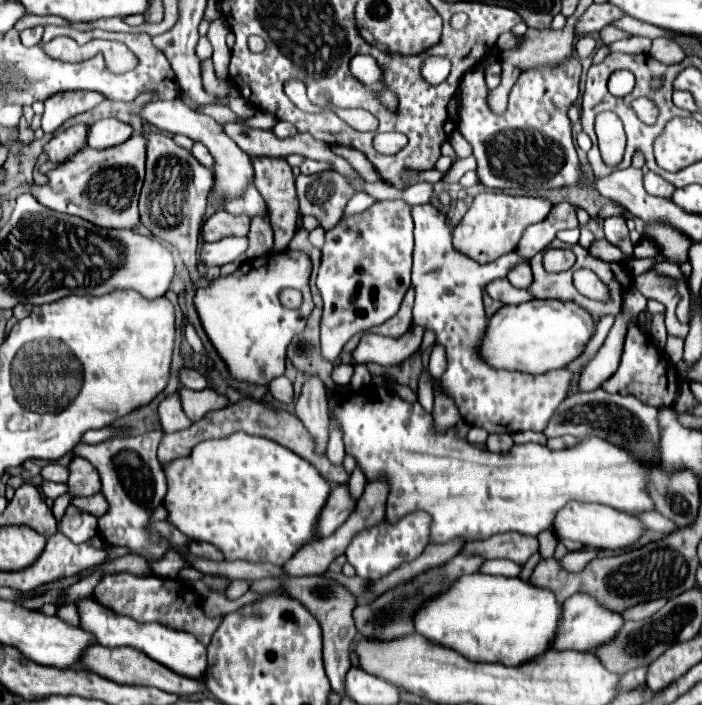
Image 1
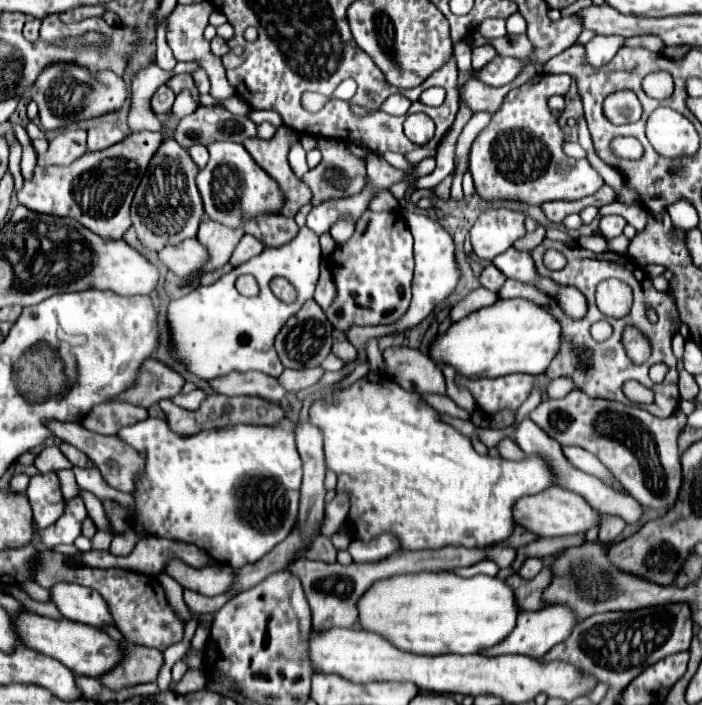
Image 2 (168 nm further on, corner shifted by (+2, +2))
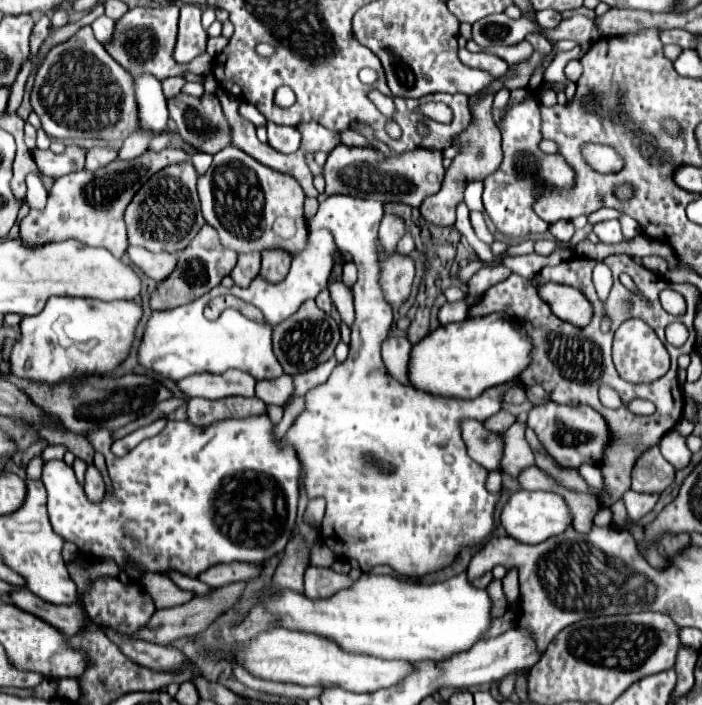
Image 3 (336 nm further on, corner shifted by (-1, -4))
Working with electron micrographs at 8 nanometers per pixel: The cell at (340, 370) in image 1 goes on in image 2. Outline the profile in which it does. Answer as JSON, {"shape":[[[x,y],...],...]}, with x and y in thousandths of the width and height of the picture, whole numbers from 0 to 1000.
{"shape":[[[443,522],[443,525],[403,525],[403,530],[395,536],[400,548],[406,548],[409,556],[423,556],[432,550],[446,548],[457,536],[460,525],[457,522]]]}

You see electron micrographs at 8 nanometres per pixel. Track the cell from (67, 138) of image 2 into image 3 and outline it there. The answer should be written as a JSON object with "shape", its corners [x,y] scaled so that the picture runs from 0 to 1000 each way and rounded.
{"shape":[[[97,207],[88,218],[77,218],[71,213],[54,213],[54,210],[46,216],[57,247],[71,250],[71,252],[85,252],[100,244],[117,241],[120,218],[123,218],[123,213],[114,207]]]}

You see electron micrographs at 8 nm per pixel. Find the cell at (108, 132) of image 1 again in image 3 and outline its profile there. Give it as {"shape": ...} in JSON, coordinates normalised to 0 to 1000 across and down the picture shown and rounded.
{"shape":[[[134,207],[123,216],[123,241],[137,241],[145,238],[148,233],[157,233],[160,227],[168,224],[168,213],[165,210],[154,210],[154,207]]]}

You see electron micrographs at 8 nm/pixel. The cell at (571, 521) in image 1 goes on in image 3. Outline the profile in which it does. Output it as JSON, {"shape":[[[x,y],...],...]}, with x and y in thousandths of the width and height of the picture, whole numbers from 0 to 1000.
{"shape":[[[738,695],[718,715],[715,729],[712,729],[712,743],[726,760],[732,760],[735,766],[746,772],[769,772],[786,760],[806,755],[806,749],[815,746],[815,729],[812,729],[806,709],[798,701]]]}

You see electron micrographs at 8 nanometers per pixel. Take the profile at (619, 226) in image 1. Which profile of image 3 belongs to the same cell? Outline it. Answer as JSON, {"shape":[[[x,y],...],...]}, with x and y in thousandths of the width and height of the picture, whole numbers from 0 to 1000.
{"shape":[[[866,312],[866,315],[855,315],[846,321],[846,329],[849,335],[863,343],[863,346],[877,346],[877,343],[886,343],[889,335],[883,329],[883,315],[880,312]]]}

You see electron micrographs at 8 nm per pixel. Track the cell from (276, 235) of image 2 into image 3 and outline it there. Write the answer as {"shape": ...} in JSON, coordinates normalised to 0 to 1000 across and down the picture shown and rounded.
{"shape":[[[390,352],[390,355],[376,355],[373,357],[373,383],[370,389],[382,397],[382,400],[402,400],[410,389],[416,363],[410,363],[407,355]]]}

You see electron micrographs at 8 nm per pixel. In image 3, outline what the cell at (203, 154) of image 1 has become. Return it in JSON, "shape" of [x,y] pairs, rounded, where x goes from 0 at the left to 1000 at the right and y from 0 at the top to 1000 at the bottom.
{"shape":[[[282,216],[282,218],[274,221],[274,233],[276,233],[276,238],[279,238],[282,247],[291,247],[299,238],[299,233],[302,233],[302,221]]]}

